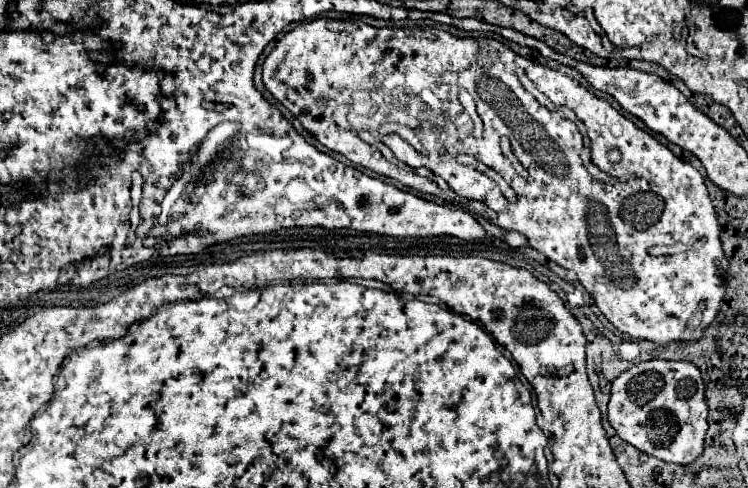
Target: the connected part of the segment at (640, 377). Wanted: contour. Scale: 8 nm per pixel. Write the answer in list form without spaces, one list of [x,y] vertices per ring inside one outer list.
[[[647,360],[623,372],[611,386],[609,422],[631,446],[673,464],[691,464],[703,452],[707,404],[701,372],[691,362]]]

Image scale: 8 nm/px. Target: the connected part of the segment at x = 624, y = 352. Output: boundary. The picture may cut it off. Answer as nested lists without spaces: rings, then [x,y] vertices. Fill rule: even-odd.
[[[623,342],[623,344],[619,346],[619,356],[621,356],[623,360],[635,360],[635,358],[639,356],[639,352],[641,352],[639,342]]]

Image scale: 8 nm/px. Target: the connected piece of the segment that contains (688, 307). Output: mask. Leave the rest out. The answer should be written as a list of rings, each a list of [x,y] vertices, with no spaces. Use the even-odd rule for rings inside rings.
[[[317,18],[300,23],[295,29],[287,32],[287,34],[277,42],[277,46],[273,48],[273,52],[271,52],[271,54],[265,58],[265,62],[263,62],[263,82],[265,82],[265,88],[267,88],[267,90],[303,124],[303,128],[307,128],[323,146],[327,146],[329,150],[335,150],[335,152],[343,154],[345,158],[349,158],[351,162],[355,162],[355,164],[359,164],[359,166],[365,164],[369,170],[373,170],[373,172],[377,172],[377,174],[381,174],[381,176],[393,178],[393,180],[401,182],[403,186],[409,186],[409,188],[415,188],[415,190],[419,190],[419,192],[433,194],[433,196],[441,196],[441,194],[443,194],[443,192],[441,192],[442,189],[447,194],[447,199],[450,203],[456,205],[466,203],[465,199],[457,196],[451,190],[446,181],[445,188],[439,188],[433,180],[421,178],[421,176],[417,176],[415,172],[405,172],[405,170],[393,166],[391,162],[387,162],[387,160],[383,158],[383,154],[381,154],[375,146],[371,146],[371,144],[367,144],[367,142],[363,142],[363,140],[359,138],[356,134],[358,130],[365,130],[371,133],[371,128],[373,128],[373,130],[376,130],[376,136],[383,142],[383,139],[380,138],[387,134],[379,134],[379,128],[381,128],[383,124],[387,124],[387,122],[399,122],[399,124],[409,126],[411,130],[415,130],[415,136],[417,136],[419,142],[421,142],[421,150],[417,150],[417,152],[421,152],[421,154],[425,154],[425,156],[431,156],[431,158],[435,158],[437,162],[447,162],[455,159],[460,164],[463,164],[463,166],[473,166],[476,170],[479,170],[481,174],[489,176],[489,178],[499,186],[501,194],[507,198],[507,202],[511,204],[511,208],[509,208],[507,212],[497,214],[497,212],[491,210],[485,202],[471,200],[479,203],[479,210],[476,208],[468,209],[467,211],[470,213],[480,212],[480,215],[484,216],[492,224],[498,225],[506,230],[517,230],[517,232],[521,232],[523,236],[527,236],[531,248],[539,250],[541,254],[545,254],[549,260],[557,262],[559,266],[563,266],[563,268],[567,268],[567,270],[573,270],[573,272],[577,274],[579,282],[585,286],[585,290],[593,296],[597,308],[605,314],[605,318],[607,318],[613,326],[617,326],[621,332],[629,334],[633,340],[645,338],[645,340],[653,340],[653,342],[659,344],[659,346],[665,346],[665,344],[671,342],[671,340],[698,340],[699,336],[703,335],[703,328],[709,326],[709,324],[713,322],[713,318],[717,316],[719,306],[721,306],[721,300],[723,300],[723,296],[725,296],[726,292],[729,262],[722,249],[720,240],[721,227],[719,226],[717,216],[715,216],[715,210],[713,210],[713,204],[711,204],[711,198],[709,198],[709,194],[707,194],[707,188],[705,188],[705,182],[703,182],[701,174],[699,174],[691,164],[689,164],[689,172],[687,172],[687,164],[681,164],[681,160],[679,160],[667,146],[663,146],[661,142],[657,142],[657,140],[655,140],[651,134],[647,134],[645,130],[637,128],[629,118],[621,116],[607,100],[601,100],[601,98],[593,96],[585,86],[581,86],[579,82],[571,80],[569,76],[561,74],[559,70],[551,70],[549,66],[543,66],[543,64],[537,64],[537,62],[533,62],[533,60],[521,58],[521,56],[515,54],[511,48],[507,48],[503,42],[499,42],[499,40],[495,40],[495,38],[487,38],[487,36],[481,36],[481,38],[459,38],[459,36],[451,36],[449,32],[443,32],[443,30],[431,28],[431,26],[425,26],[425,28],[419,28],[419,26],[407,26],[407,28],[373,28],[373,26],[367,26],[367,24],[352,22],[350,20]],[[401,50],[405,50],[405,58],[403,58],[403,60],[399,60],[399,52],[401,52]],[[423,92],[429,92],[429,94],[431,94],[427,102],[423,100]],[[389,100],[395,100],[395,108],[391,108],[391,106],[387,108],[387,122],[385,122],[385,116],[373,116],[373,104],[377,104],[377,108],[385,108],[385,104],[389,104]],[[347,114],[357,114],[357,116],[361,116],[361,128],[351,126],[351,122],[347,120]]]

